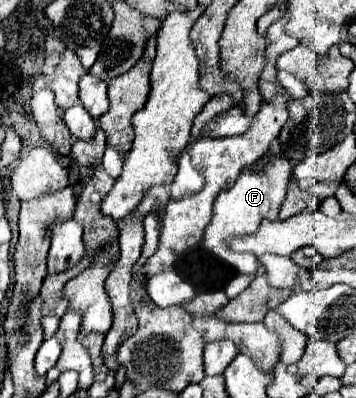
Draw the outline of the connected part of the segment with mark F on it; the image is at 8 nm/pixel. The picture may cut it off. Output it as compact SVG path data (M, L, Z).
M272 157L270 163L264 167L264 171L260 171L260 173L252 173L252 171L244 169L238 175L236 183L230 189L222 191L214 203L214 217L206 229L206 249L212 251L222 261L230 263L242 275L256 273L256 259L252 255L246 257L244 253L230 251L228 239L256 233L262 219L278 219L278 209L286 197L290 171L292 171L292 167L290 167L288 159L284 159L284 157L280 157L280 159Z

